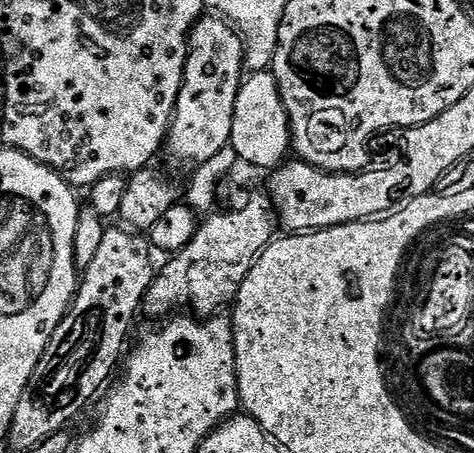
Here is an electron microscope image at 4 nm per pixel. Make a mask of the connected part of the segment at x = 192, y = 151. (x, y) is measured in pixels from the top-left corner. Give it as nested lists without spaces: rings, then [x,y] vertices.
[[[203,16],[189,34],[188,56],[165,154],[173,162],[196,166],[218,155],[233,136],[234,106],[243,78],[244,41],[222,17]]]

